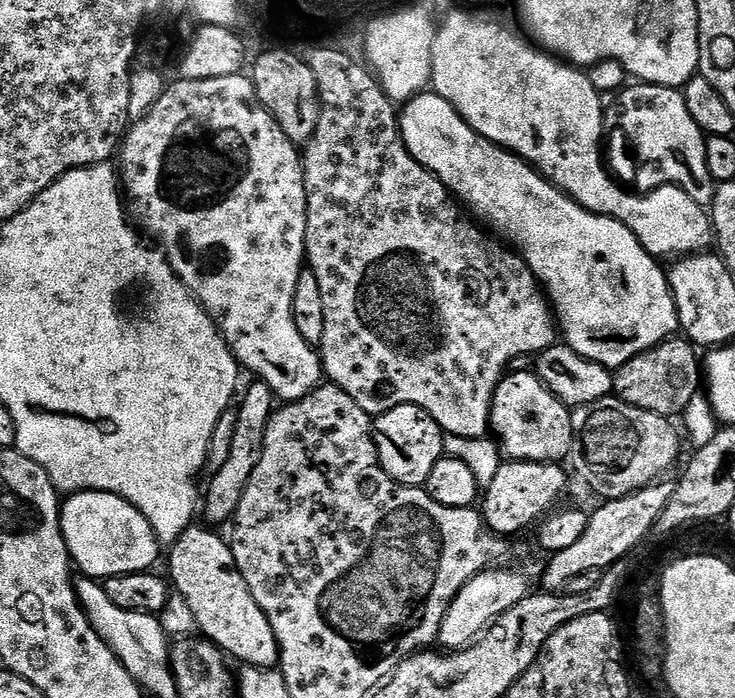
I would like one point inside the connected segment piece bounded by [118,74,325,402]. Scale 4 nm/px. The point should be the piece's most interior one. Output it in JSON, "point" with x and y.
{"point":[209,172]}

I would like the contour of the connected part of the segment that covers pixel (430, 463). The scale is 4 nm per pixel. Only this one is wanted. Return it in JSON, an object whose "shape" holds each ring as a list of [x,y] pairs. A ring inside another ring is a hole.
{"shape":[[[403,404],[394,406],[394,410],[384,412],[375,417],[374,435],[380,465],[392,480],[408,488],[418,488],[427,485],[430,470],[444,455],[444,438],[446,433],[434,422],[434,418],[426,410],[418,406]]]}

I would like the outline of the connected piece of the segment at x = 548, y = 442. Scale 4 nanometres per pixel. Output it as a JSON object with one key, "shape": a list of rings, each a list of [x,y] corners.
{"shape":[[[512,370],[505,375],[492,399],[492,427],[494,437],[501,453],[508,460],[525,460],[526,462],[546,462],[560,464],[567,461],[572,454],[572,414],[573,409],[553,394],[538,378],[535,371],[516,372]]]}

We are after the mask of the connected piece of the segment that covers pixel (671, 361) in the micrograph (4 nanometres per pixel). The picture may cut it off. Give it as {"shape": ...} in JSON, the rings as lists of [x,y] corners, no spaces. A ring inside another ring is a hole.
{"shape":[[[669,338],[663,340],[657,348],[646,350],[622,367],[615,369],[612,378],[612,391],[616,399],[626,402],[630,406],[638,406],[638,410],[650,410],[650,414],[658,414],[669,418],[679,417],[686,410],[690,398],[702,388],[702,360],[698,355],[697,345],[687,338]]]}

